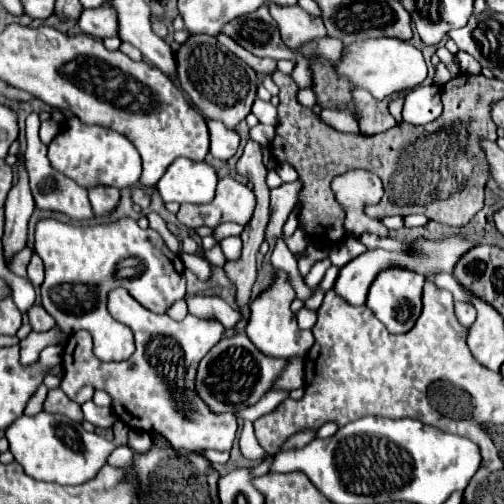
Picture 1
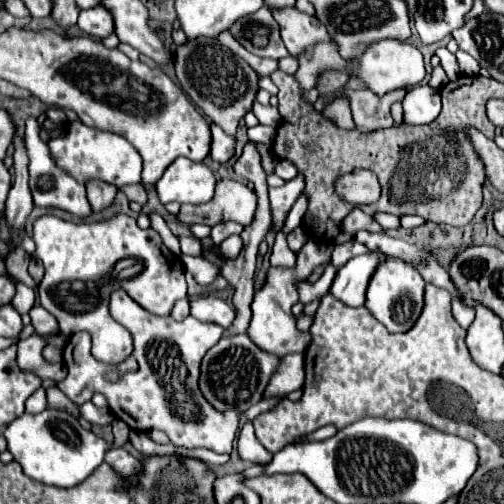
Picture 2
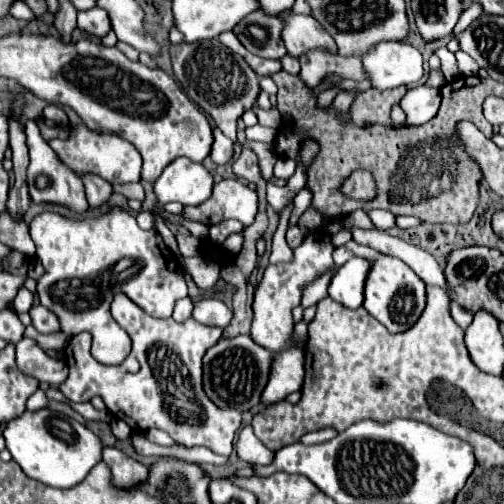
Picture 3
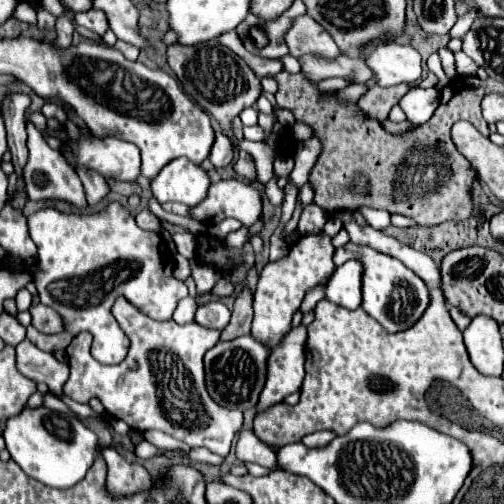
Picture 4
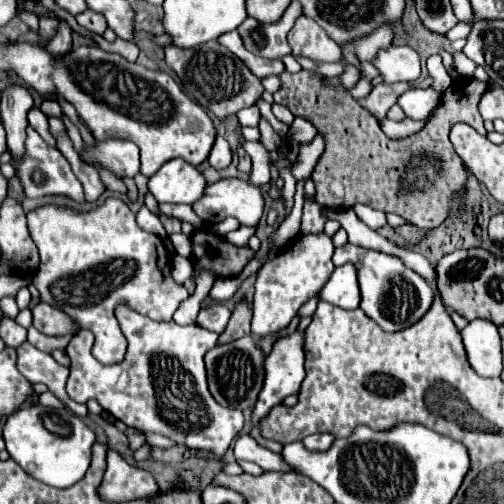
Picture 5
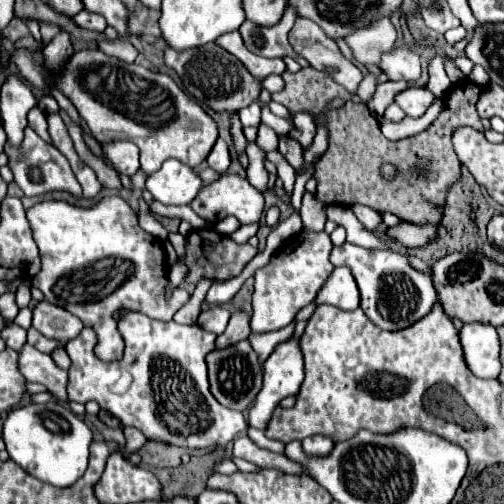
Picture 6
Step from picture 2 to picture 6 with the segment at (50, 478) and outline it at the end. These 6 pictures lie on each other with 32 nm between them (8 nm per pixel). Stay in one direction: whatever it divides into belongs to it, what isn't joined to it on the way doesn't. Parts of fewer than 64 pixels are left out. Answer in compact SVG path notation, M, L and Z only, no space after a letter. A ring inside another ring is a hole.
M46 402L14 408L4 422L2 438L10 458L28 474L46 484L66 488L74 484L86 470L92 432L68 406Z

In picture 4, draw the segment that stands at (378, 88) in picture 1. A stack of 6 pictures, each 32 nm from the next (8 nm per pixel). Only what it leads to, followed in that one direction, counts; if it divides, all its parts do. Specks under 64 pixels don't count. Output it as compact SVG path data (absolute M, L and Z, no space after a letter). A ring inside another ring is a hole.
M390 42L378 46L366 62L374 70L380 86L394 86L400 82L414 84L422 74L420 54L408 44L400 46Z

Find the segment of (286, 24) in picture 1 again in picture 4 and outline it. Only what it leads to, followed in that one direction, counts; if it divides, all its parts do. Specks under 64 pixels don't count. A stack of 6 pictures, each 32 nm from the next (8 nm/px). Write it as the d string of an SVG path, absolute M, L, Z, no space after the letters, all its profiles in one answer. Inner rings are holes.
M298 16L292 22L292 28L286 32L286 44L294 58L300 58L302 52L326 60L340 56L340 48L336 46L332 36L310 16Z

